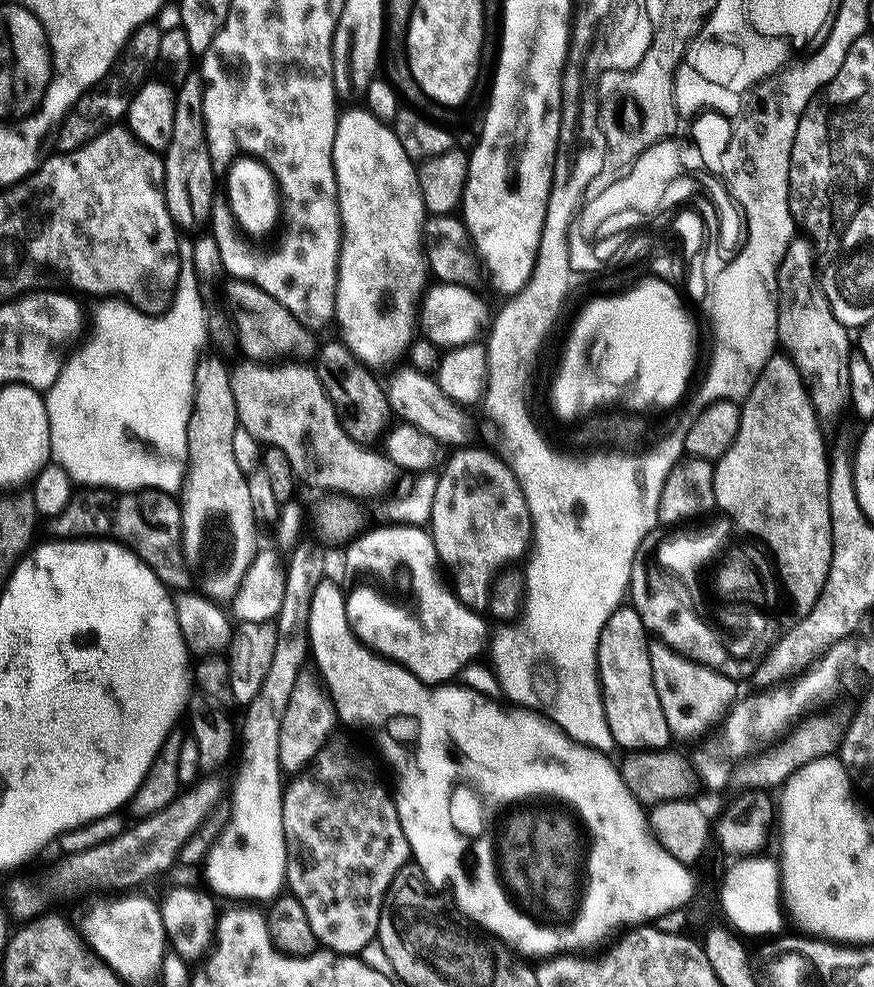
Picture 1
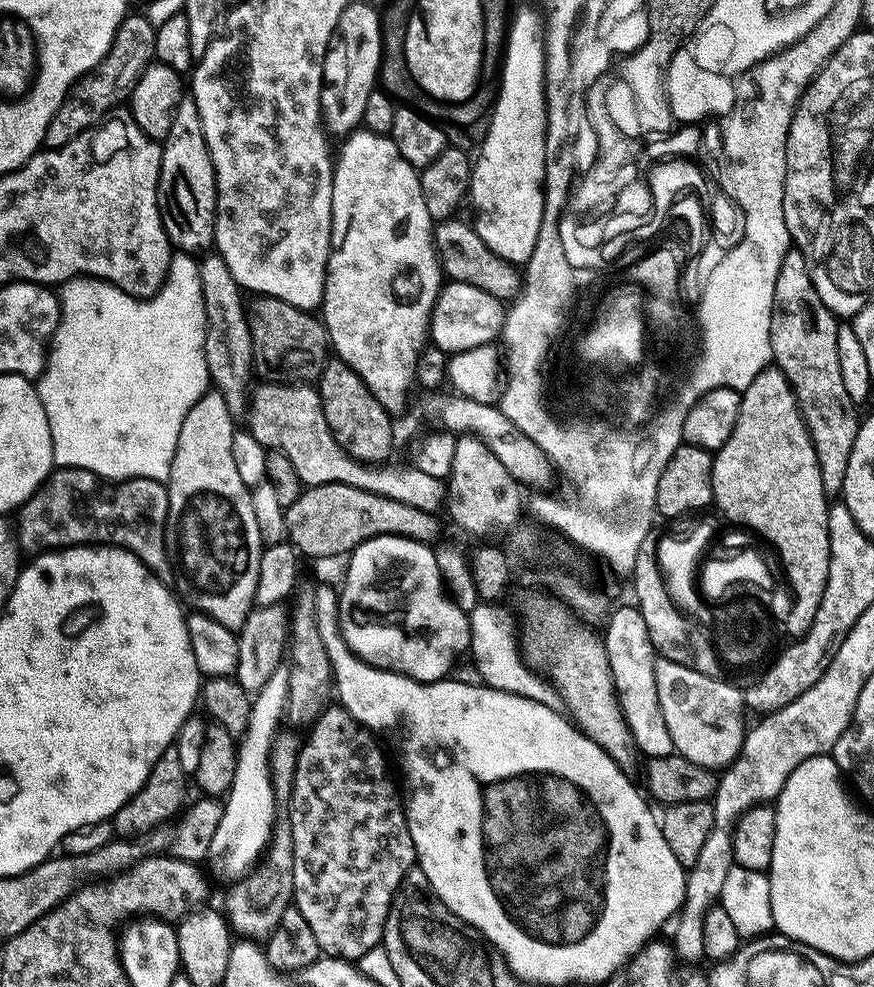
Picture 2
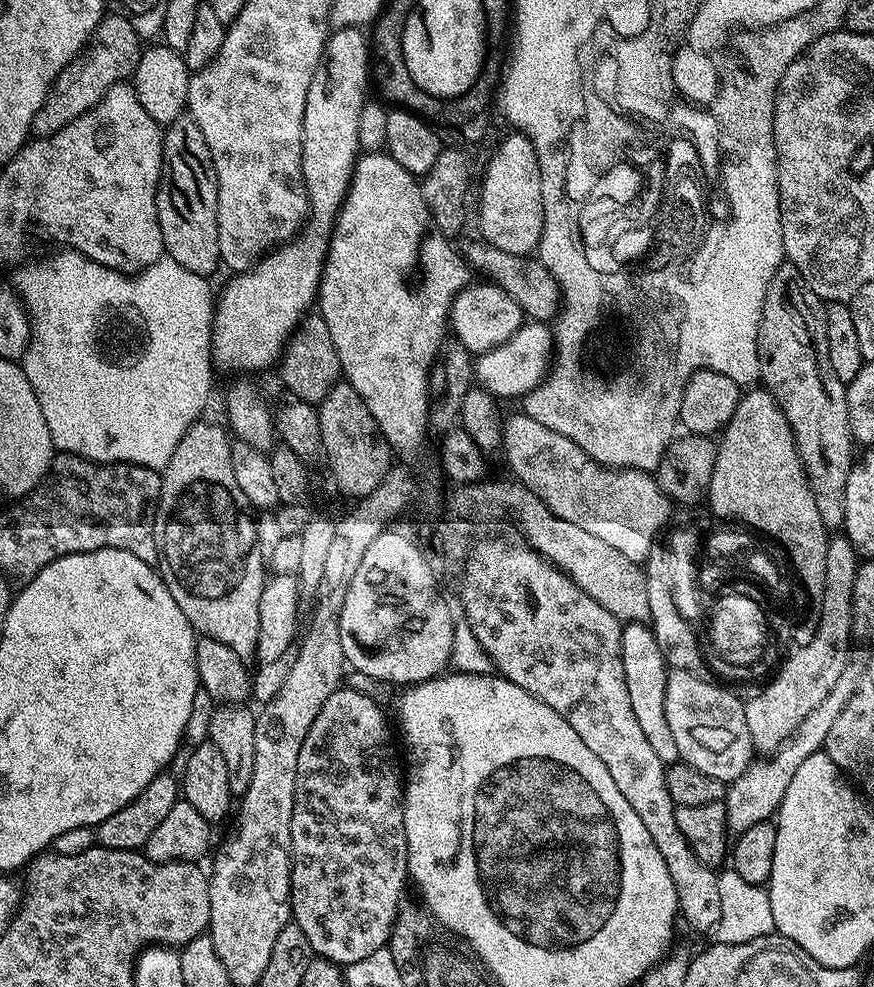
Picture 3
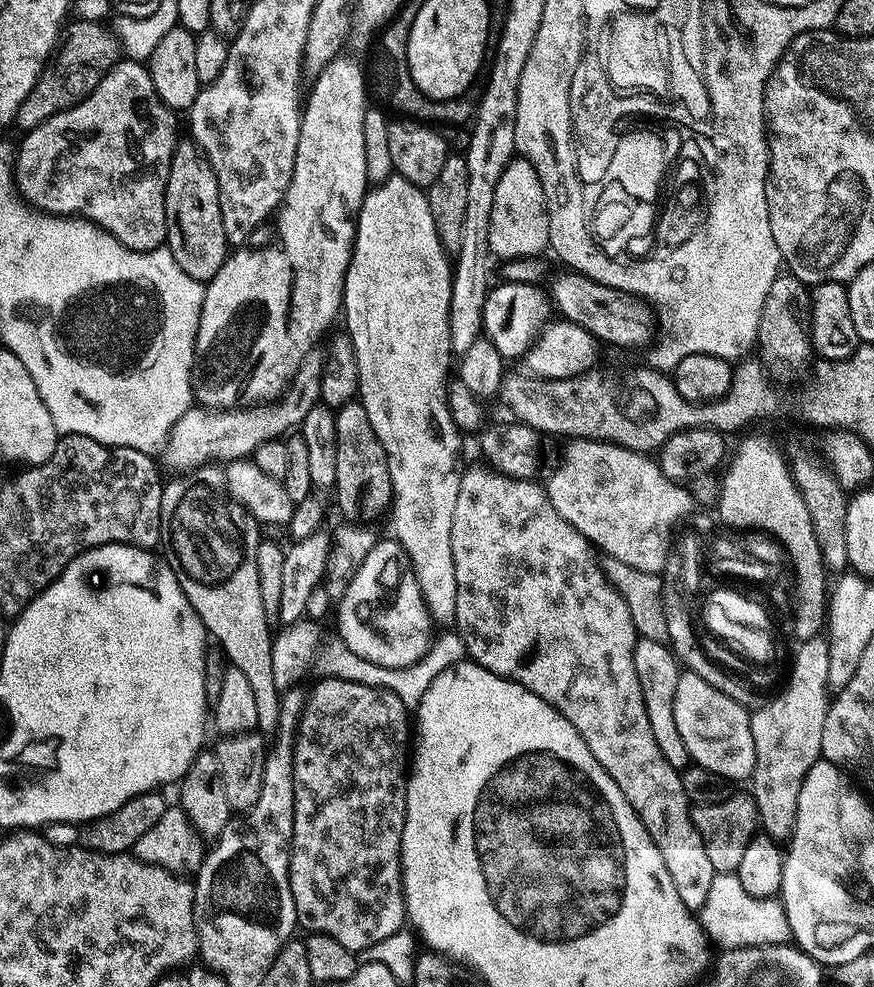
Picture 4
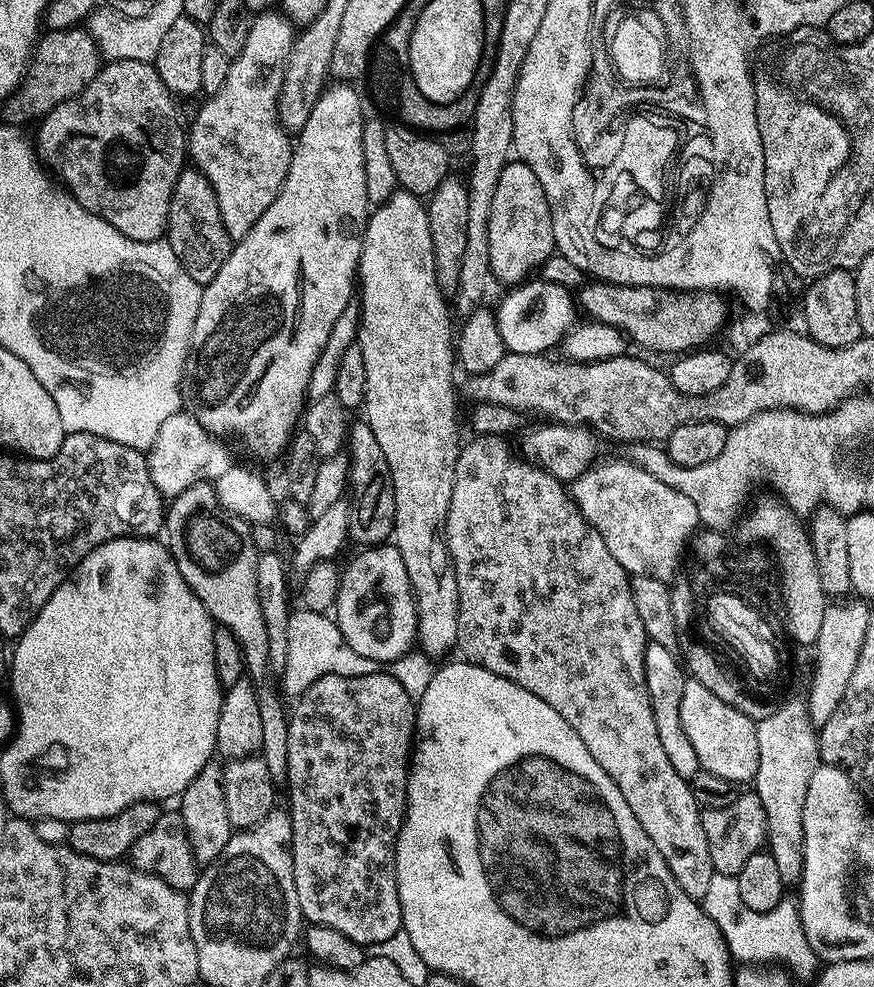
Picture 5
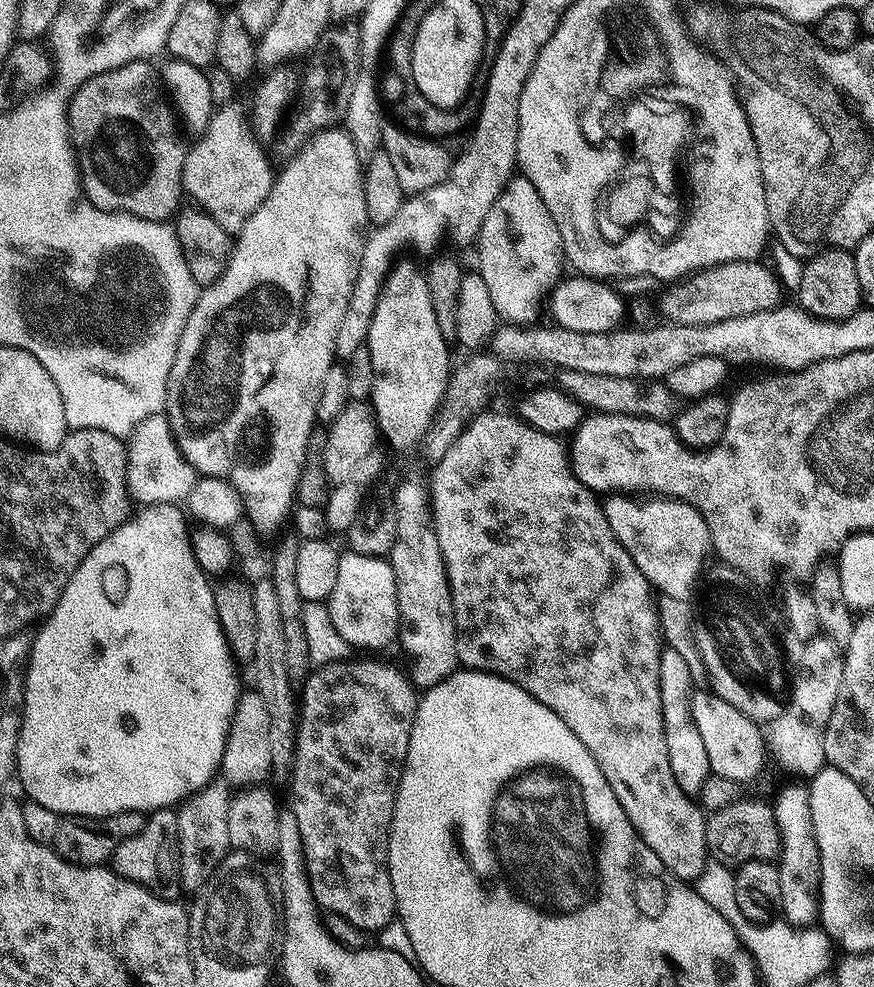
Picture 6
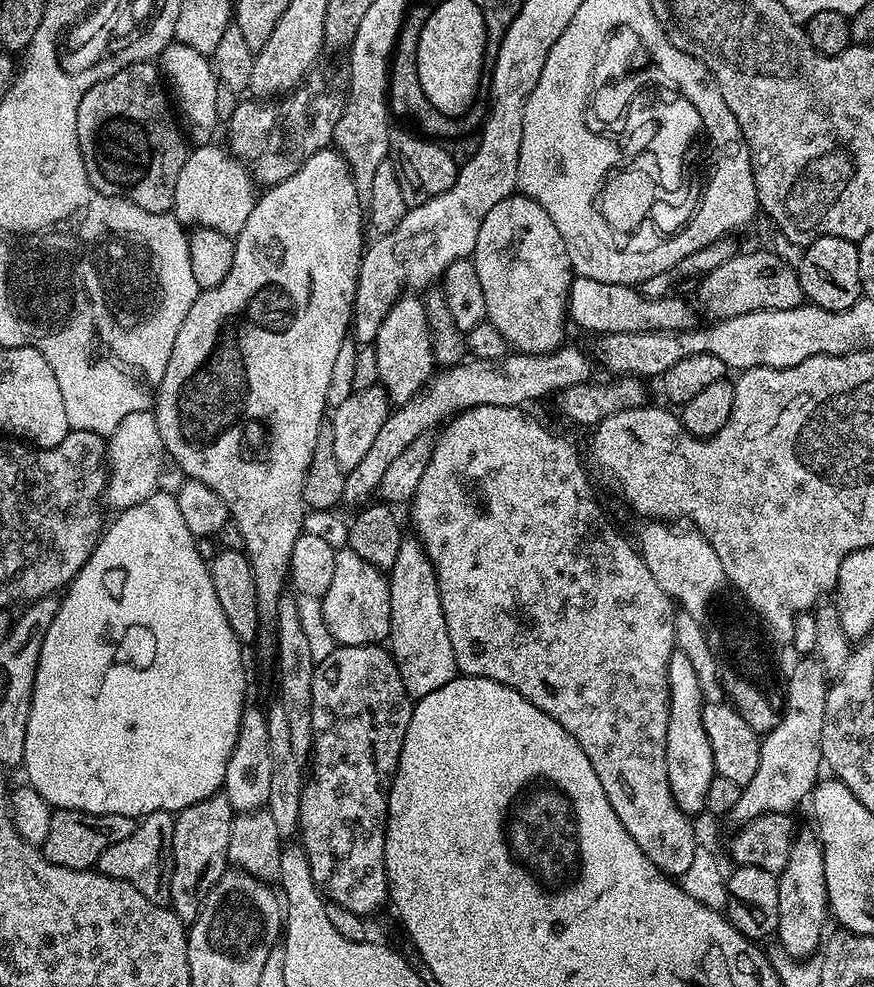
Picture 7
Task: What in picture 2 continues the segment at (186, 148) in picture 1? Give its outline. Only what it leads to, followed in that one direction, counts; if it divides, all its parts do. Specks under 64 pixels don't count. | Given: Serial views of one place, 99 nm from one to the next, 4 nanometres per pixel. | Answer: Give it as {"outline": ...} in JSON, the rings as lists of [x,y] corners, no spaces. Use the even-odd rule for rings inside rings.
{"outline":[[[191,98],[181,100],[178,110],[174,114],[174,122],[170,122],[170,134],[162,142],[158,206],[160,207],[162,226],[166,230],[169,240],[179,251],[189,254],[204,254],[213,247],[216,239],[216,171],[212,165],[210,150],[206,146],[206,138],[202,134],[202,118],[198,114],[198,106]]]}

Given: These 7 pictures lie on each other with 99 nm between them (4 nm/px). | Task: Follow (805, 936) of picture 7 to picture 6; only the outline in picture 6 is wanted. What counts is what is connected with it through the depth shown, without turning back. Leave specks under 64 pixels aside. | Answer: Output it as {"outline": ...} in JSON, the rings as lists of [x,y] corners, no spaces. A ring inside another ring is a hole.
{"outline":[[[802,783],[788,784],[776,800],[771,801],[774,818],[778,822],[780,835],[780,854],[778,857],[778,879],[782,889],[782,906],[780,911],[783,919],[797,926],[812,926],[817,923],[820,906],[820,855],[818,842],[814,834],[814,822],[810,814],[808,789]]]}

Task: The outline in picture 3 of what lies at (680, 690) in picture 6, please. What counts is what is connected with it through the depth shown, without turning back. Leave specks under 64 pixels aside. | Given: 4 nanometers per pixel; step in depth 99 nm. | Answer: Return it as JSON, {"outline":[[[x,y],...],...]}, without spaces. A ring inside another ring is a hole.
{"outline":[[[625,623],[623,629],[622,674],[626,674],[626,691],[630,693],[630,707],[638,717],[638,726],[642,734],[646,734],[654,754],[662,758],[665,766],[681,763],[678,746],[674,743],[674,733],[666,723],[666,678],[670,669],[664,663],[662,650],[658,650],[658,642],[647,623]]]}

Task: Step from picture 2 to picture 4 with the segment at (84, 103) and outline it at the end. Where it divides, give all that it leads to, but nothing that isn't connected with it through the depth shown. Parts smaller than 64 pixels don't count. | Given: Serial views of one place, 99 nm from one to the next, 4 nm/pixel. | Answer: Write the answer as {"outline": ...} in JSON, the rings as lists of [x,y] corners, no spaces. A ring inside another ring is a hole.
{"outline":[[[79,18],[67,25],[54,59],[38,78],[34,90],[30,90],[26,102],[22,102],[22,106],[18,108],[15,122],[17,129],[37,128],[42,126],[42,122],[46,122],[46,118],[73,108],[75,104],[81,104],[94,90],[94,86],[98,86],[104,75],[121,60],[120,37],[106,25],[107,23],[99,20]]]}

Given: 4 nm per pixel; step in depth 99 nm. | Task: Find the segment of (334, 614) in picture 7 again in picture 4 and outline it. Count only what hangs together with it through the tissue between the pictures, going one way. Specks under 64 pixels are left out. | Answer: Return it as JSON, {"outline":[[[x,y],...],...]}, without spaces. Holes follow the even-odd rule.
{"outline":[[[395,538],[377,539],[374,550],[366,554],[366,562],[358,566],[358,574],[354,574],[354,582],[350,582],[350,590],[346,590],[338,602],[338,608],[340,613],[336,616],[336,624],[340,627],[339,639],[344,640],[354,654],[366,658],[366,662],[376,662],[378,666],[390,668],[409,668],[423,659],[432,647],[434,619],[423,598],[410,558]]]}

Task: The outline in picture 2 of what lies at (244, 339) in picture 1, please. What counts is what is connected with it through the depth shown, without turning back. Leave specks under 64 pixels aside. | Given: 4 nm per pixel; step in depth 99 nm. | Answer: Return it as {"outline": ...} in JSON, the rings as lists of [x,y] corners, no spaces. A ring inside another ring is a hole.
{"outline":[[[257,295],[247,305],[248,328],[252,332],[252,362],[257,377],[282,384],[311,385],[319,381],[330,359],[328,332],[323,319],[303,312],[273,296]]]}

